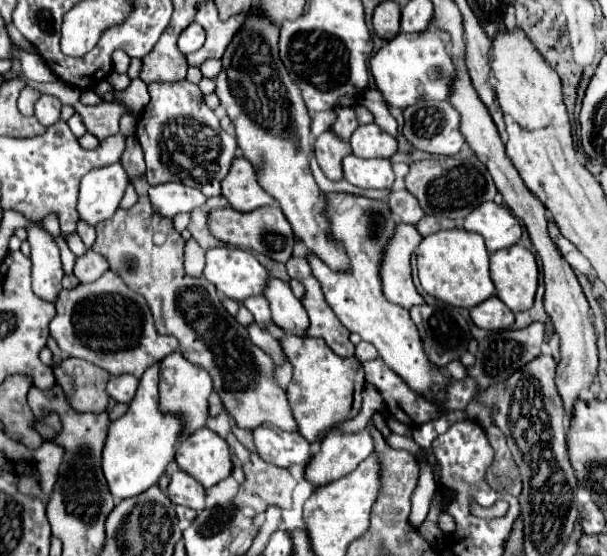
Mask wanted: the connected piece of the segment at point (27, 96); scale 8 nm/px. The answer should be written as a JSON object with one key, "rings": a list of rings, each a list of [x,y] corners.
{"rings":[[[25,87],[21,91],[21,95],[19,95],[19,109],[21,109],[23,115],[33,115],[33,105],[39,99],[39,95],[41,93],[35,91],[35,89],[31,89],[31,87]]]}

